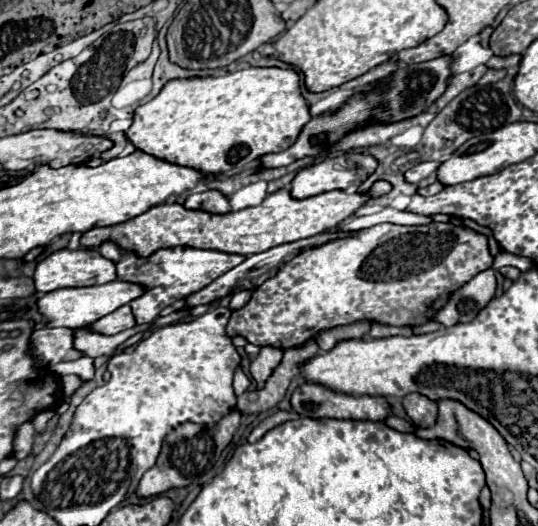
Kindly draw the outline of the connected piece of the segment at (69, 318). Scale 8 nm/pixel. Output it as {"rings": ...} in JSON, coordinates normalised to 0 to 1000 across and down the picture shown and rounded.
{"rings":[[[204,534],[193,542],[175,542],[175,546],[138,546],[138,549],[108,549],[97,557],[86,557],[82,565],[74,565],[71,580],[78,599],[93,610],[93,618],[104,622],[126,622],[126,625],[156,625],[164,618],[171,618],[175,610],[197,603],[201,595],[212,595],[219,584],[238,580],[242,572],[257,568],[260,561],[268,561],[268,546],[257,538],[242,538],[242,534]]]}

